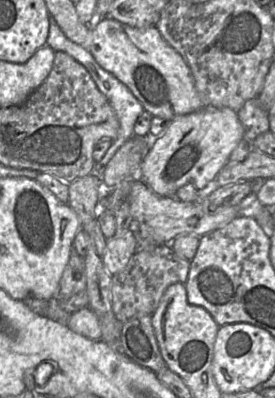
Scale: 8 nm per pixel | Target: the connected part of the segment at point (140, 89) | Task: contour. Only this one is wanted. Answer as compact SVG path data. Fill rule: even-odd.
M106 17L92 26L92 44L89 51L98 64L124 83L153 116L172 120L177 116L200 110L206 105L195 87L192 72L184 58L162 37L157 26L133 27Z

